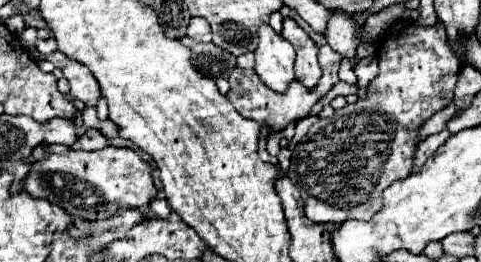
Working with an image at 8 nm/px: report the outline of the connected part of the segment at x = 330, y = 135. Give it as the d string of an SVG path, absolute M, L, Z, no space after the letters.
M395 21L383 35L381 47L377 51L377 61L379 75L369 83L367 97L335 111L335 115L329 119L319 119L293 149L287 177L291 177L291 181L295 181L299 187L305 201L305 215L313 223L343 223L349 219L369 221L383 205L383 191L393 181L403 179L413 171L419 127L453 101L459 59L447 45L443 23L437 23L433 27L417 27L415 21Z

